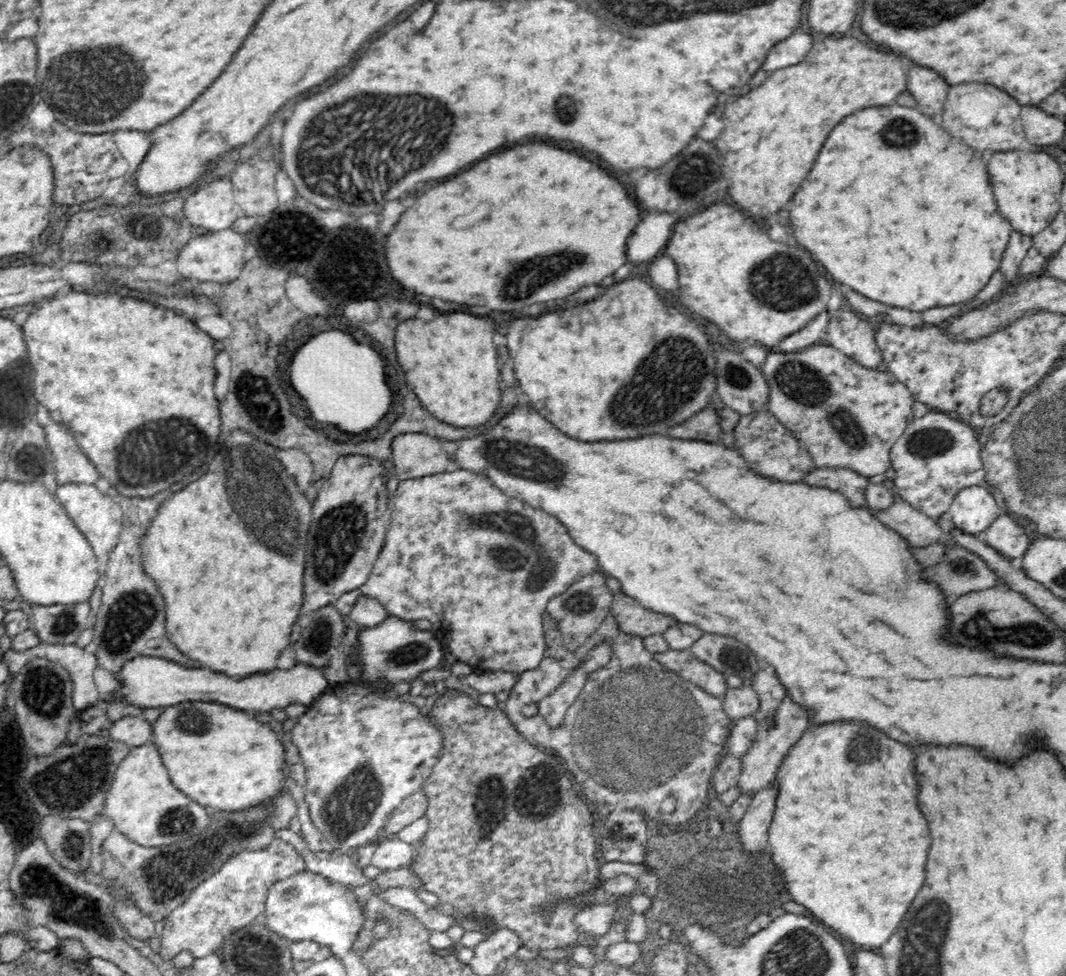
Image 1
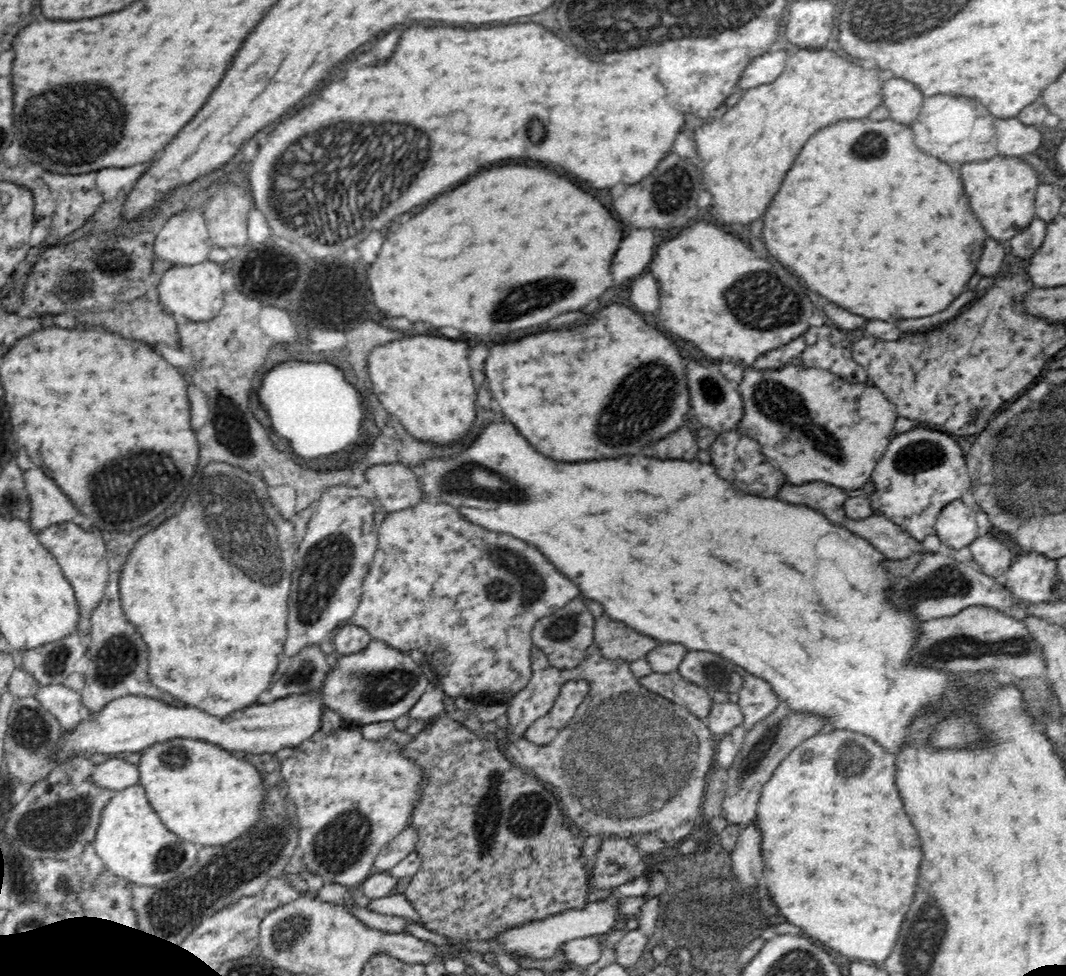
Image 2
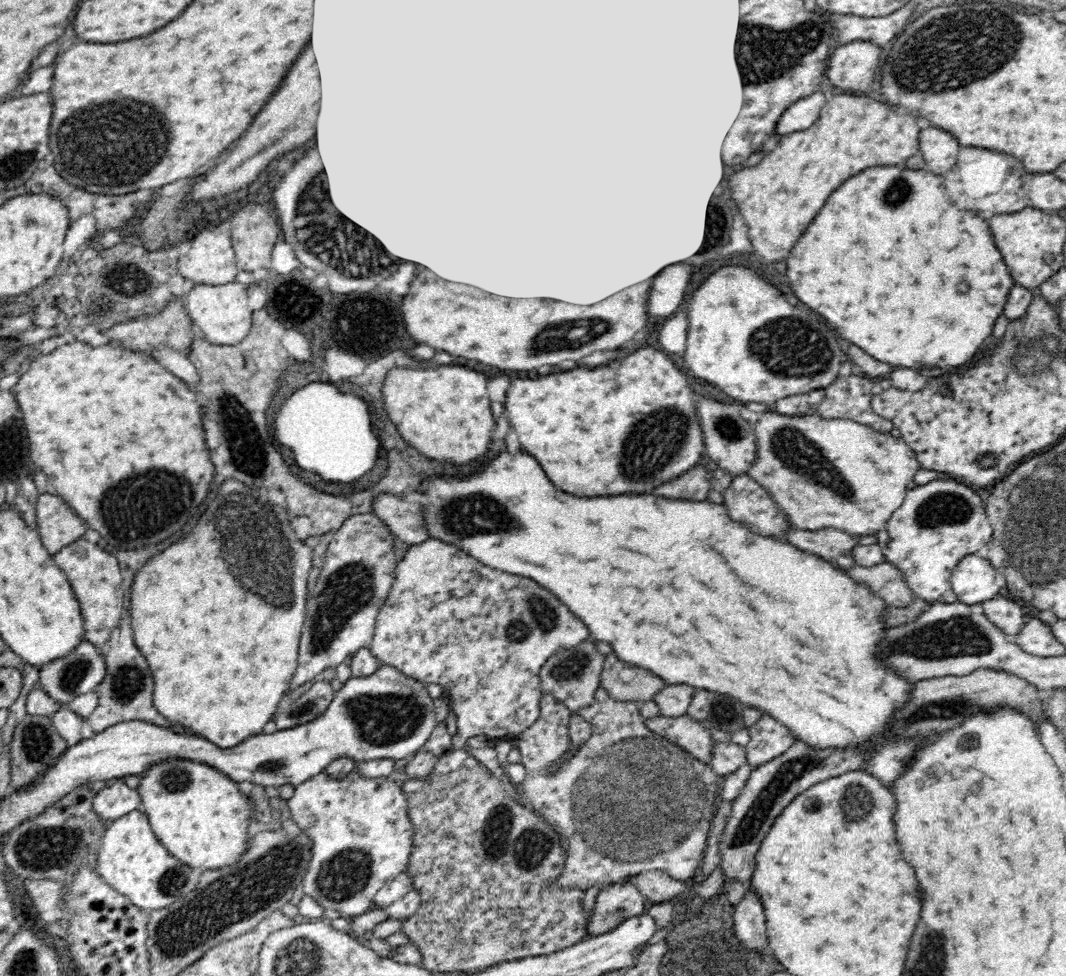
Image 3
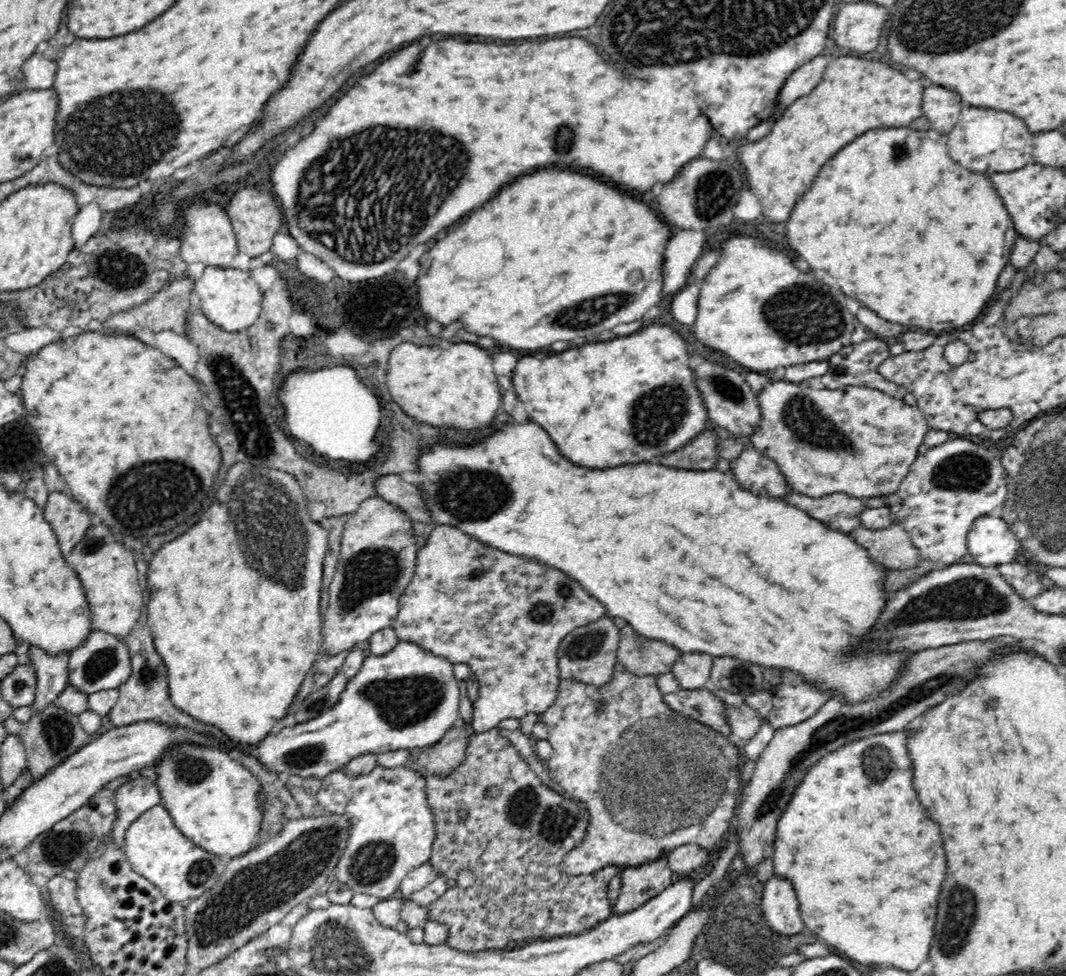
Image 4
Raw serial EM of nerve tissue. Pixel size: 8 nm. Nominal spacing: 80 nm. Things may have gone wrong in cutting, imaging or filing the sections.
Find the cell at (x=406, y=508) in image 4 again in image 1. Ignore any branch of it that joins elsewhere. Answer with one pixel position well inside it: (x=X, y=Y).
(x=416, y=456)

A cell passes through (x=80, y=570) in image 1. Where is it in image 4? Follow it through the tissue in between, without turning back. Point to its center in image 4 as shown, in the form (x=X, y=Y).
(x=24, y=579)

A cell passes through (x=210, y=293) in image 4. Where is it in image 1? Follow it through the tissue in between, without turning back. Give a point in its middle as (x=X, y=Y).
(x=216, y=257)

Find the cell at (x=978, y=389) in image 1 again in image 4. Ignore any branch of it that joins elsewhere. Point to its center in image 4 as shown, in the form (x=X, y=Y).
(x=1028, y=379)

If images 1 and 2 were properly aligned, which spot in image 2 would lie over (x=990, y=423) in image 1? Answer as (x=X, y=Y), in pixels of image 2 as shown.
(x=974, y=437)

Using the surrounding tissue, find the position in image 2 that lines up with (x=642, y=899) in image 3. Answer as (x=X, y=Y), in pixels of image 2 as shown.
(x=635, y=856)

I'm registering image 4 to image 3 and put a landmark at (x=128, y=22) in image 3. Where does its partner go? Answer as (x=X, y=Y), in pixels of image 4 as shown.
(x=126, y=18)

